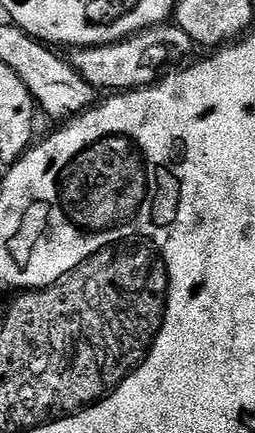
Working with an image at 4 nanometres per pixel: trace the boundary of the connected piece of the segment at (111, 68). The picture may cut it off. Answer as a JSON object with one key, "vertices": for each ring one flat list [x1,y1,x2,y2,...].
{"vertices":[[166,23,156,29,147,29,134,37,126,37,116,45,100,45,90,49,74,48,71,64,73,70,87,83,91,83,98,91,128,91,144,89,146,85,154,84,153,65,165,65,169,61,169,53,185,53,194,48,193,40,178,29,176,24]]}

